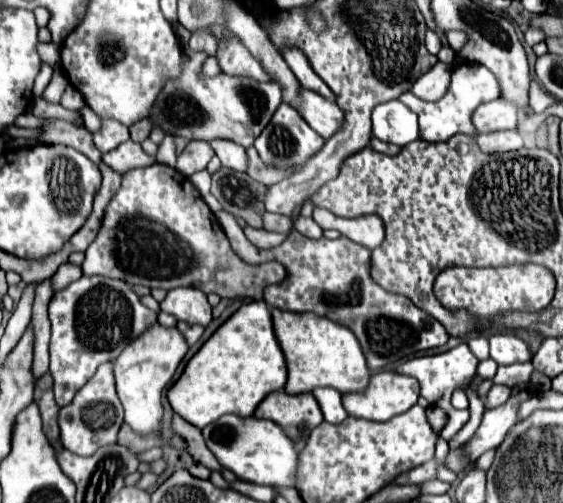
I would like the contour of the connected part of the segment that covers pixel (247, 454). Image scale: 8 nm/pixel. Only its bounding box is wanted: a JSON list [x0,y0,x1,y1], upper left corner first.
[203,415,297,487]

